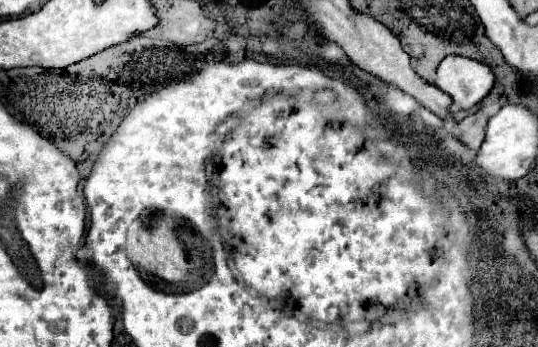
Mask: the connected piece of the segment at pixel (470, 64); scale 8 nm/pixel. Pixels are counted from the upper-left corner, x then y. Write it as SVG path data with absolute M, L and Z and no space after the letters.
M446 56L436 72L436 86L454 98L454 106L468 110L478 104L494 86L494 72L488 64L466 56Z

